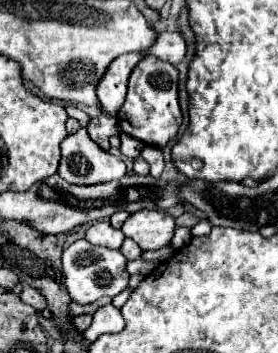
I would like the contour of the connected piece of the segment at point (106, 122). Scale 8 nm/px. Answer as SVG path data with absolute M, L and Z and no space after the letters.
M96 116L96 118L92 118L90 124L88 124L88 134L90 134L90 138L92 138L98 146L102 146L104 150L110 150L108 138L114 136L114 134L118 134L118 132L120 132L120 126L118 126L116 118Z

